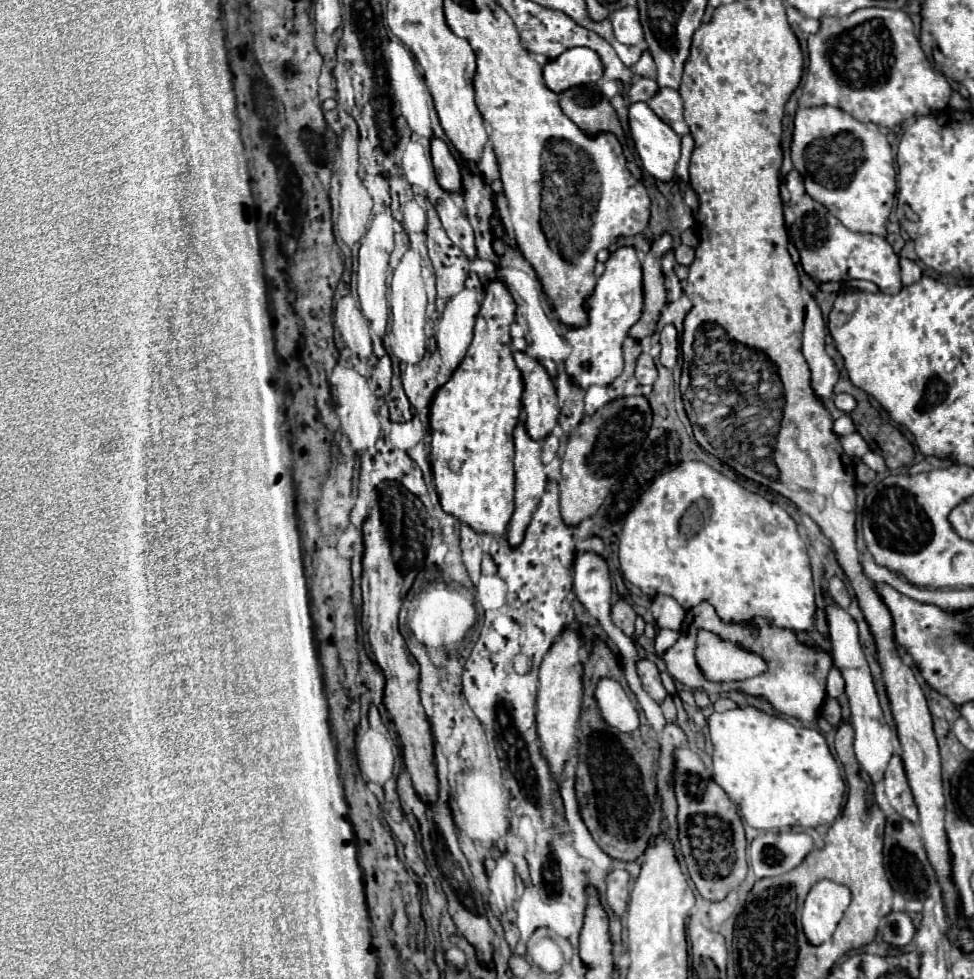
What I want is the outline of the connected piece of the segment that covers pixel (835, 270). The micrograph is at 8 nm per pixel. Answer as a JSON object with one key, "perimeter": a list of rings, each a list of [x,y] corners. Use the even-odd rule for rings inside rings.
{"perimeter":[[[792,170],[788,174],[786,188],[790,190],[794,212],[796,212],[796,248],[800,252],[802,268],[816,282],[838,282],[840,278],[866,278],[874,282],[880,292],[896,294],[902,288],[900,280],[900,258],[886,242],[886,238],[876,234],[858,234],[842,226],[824,206],[816,204],[804,190],[802,176]]]}

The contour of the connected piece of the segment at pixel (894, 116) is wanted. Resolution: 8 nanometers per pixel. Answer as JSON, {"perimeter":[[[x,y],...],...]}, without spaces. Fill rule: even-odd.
{"perimeter":[[[862,8],[848,14],[846,18],[826,16],[820,20],[820,30],[808,36],[808,54],[808,76],[802,96],[798,100],[798,104],[804,108],[828,104],[848,112],[852,118],[860,122],[874,122],[882,128],[894,128],[896,124],[912,116],[922,116],[930,114],[932,110],[944,110],[948,107],[952,92],[949,80],[926,58],[916,36],[916,28],[910,16],[902,10]]]}

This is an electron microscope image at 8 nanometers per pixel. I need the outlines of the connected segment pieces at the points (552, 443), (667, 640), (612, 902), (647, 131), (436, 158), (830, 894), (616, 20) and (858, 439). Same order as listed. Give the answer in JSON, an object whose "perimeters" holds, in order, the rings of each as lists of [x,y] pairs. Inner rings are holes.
{"perimeters":[[[[548,436],[542,440],[542,462],[550,464],[558,456],[558,438]]],[[[658,630],[656,638],[654,638],[654,642],[656,642],[656,654],[662,656],[668,648],[674,646],[676,640],[678,640],[678,632],[674,632],[674,630]]],[[[612,870],[606,878],[606,904],[612,910],[614,918],[626,914],[630,896],[630,874],[626,870]]],[[[634,102],[628,110],[628,118],[630,118],[630,132],[632,132],[632,140],[638,152],[638,158],[644,166],[644,170],[654,176],[656,180],[662,182],[670,182],[674,178],[674,170],[680,158],[680,138],[678,134],[674,134],[674,130],[670,126],[666,126],[644,102]]],[[[440,138],[432,140],[432,164],[436,170],[438,184],[446,192],[456,192],[462,194],[462,176],[460,176],[460,166],[456,158],[452,156],[448,144]]],[[[832,880],[816,882],[802,908],[802,928],[810,944],[826,942],[850,904],[850,890]]],[[[626,6],[622,10],[616,10],[612,16],[612,26],[614,26],[614,36],[618,42],[628,44],[628,46],[638,46],[644,42],[644,32],[638,20],[638,8],[636,6]]],[[[852,432],[848,436],[842,436],[840,442],[842,442],[844,452],[848,456],[852,456],[852,458],[860,458],[860,456],[864,456],[868,452],[868,444],[864,442],[864,438],[858,432]]]]}

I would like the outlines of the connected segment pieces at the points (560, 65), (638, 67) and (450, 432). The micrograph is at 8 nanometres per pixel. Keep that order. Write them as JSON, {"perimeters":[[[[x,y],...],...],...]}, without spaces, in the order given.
{"perimeters":[[[[586,48],[566,50],[544,66],[544,82],[556,94],[574,86],[596,83],[598,78],[602,78],[602,62],[598,62],[594,50]]],[[[644,50],[642,56],[640,56],[640,60],[634,64],[634,74],[656,78],[656,66],[654,66],[654,60],[652,60],[652,56],[650,56],[648,50]]],[[[490,282],[484,292],[482,308],[474,326],[474,340],[454,370],[452,378],[436,390],[430,406],[430,434],[432,434],[432,474],[444,512],[456,514],[464,524],[480,534],[506,534],[506,526],[514,512],[514,442],[512,432],[520,422],[522,374],[510,350],[510,326],[514,324],[514,298],[502,282]]]]}

